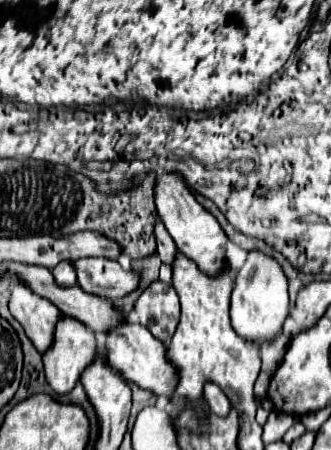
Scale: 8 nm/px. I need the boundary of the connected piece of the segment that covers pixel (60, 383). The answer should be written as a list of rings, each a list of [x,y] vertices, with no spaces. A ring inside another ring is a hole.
[[[62,315],[56,323],[56,331],[54,331],[54,343],[42,353],[42,361],[44,361],[44,373],[46,373],[46,379],[48,383],[52,385],[52,389],[58,393],[58,395],[64,395],[64,393],[70,393],[76,385],[76,381],[80,379],[82,371],[86,369],[86,365],[90,365],[90,361],[94,361],[98,353],[98,345],[96,345],[96,337],[94,333],[84,325],[80,323],[78,319],[74,317],[68,317],[68,315]]]

